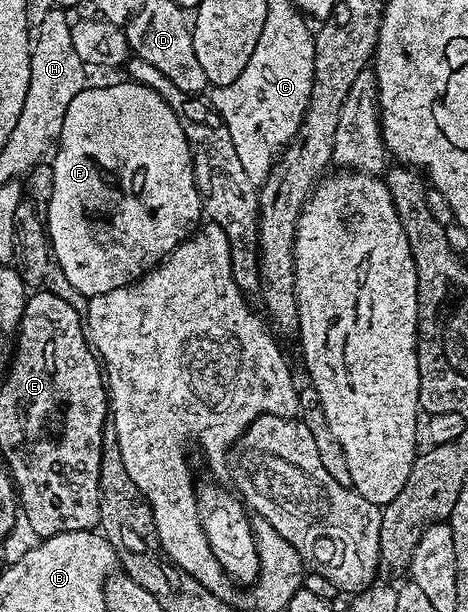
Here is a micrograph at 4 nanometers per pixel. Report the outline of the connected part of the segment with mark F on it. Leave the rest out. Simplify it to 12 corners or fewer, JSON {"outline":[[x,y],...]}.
{"outline":[[123,79],[68,103],[44,206],[86,298],[199,228],[178,116]]}

